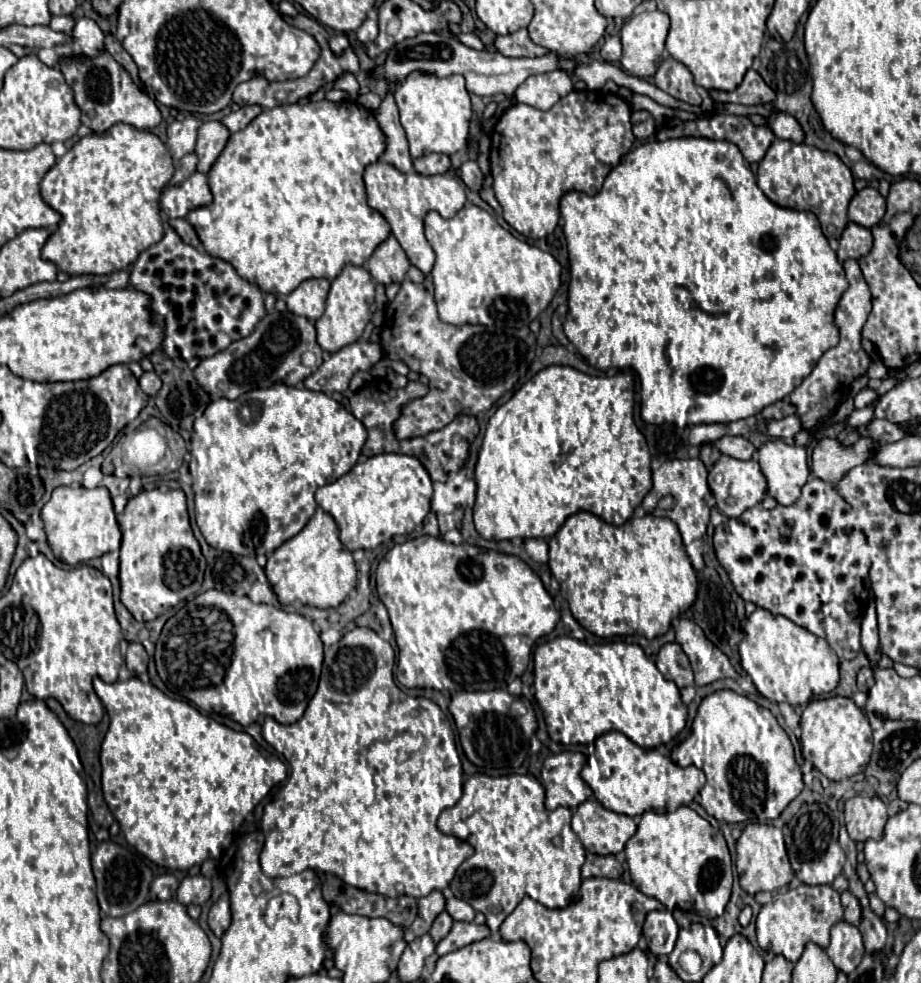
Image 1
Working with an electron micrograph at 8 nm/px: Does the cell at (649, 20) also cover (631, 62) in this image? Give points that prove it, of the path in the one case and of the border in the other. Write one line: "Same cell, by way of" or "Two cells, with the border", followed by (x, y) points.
Same cell, by way of (642, 42)

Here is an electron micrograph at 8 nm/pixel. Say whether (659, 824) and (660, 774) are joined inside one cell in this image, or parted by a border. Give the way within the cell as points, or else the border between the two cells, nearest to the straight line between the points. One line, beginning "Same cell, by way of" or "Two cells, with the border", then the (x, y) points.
Two cells, with the border (637, 819), (637, 817), (640, 817), (647, 811), (653, 811), (653, 813), (658, 814), (672, 813), (679, 809), (679, 807), (689, 806)

